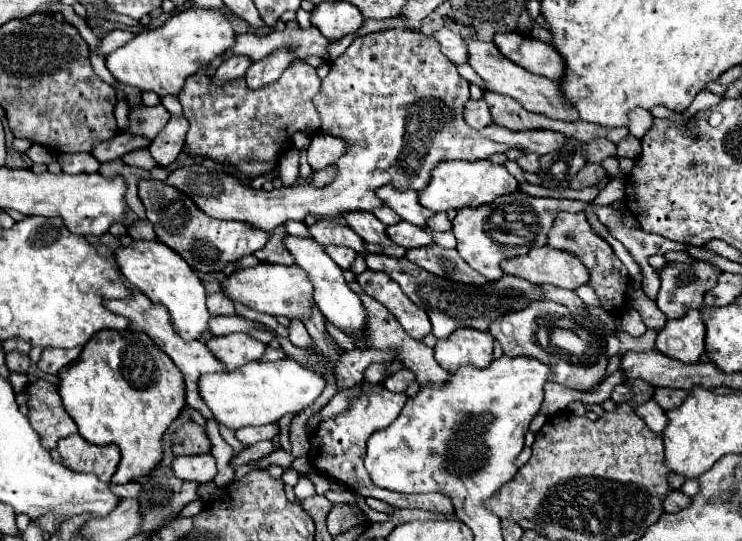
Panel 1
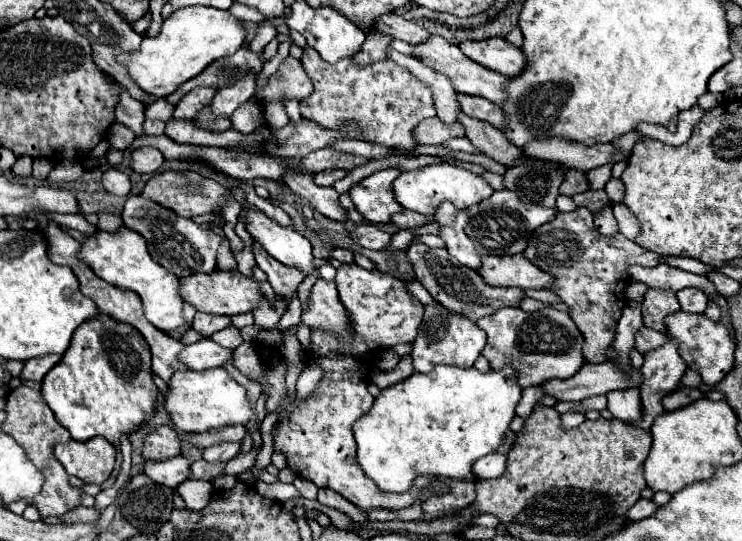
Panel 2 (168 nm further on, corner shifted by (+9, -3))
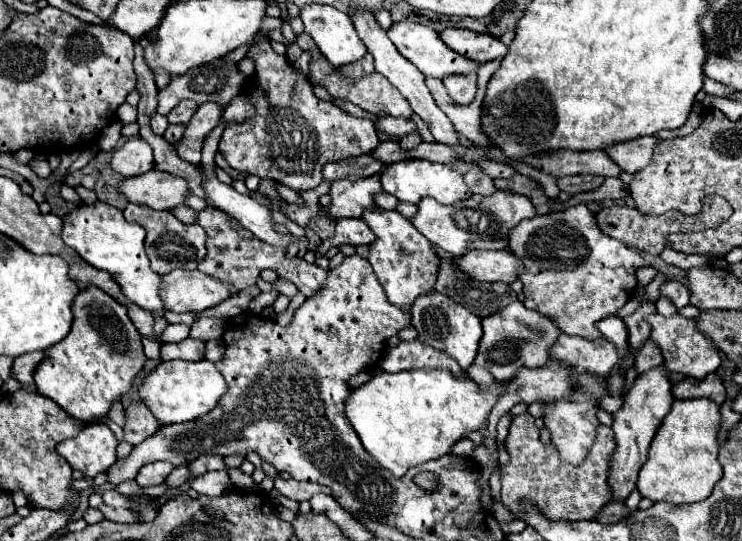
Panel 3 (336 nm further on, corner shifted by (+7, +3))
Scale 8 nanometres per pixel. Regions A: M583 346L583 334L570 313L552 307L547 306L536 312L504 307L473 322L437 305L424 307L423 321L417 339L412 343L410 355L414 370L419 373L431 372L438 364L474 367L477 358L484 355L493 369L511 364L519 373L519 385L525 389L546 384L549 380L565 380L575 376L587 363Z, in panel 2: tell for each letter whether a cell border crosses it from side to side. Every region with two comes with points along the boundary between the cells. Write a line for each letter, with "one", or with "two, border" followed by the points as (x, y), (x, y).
A: two, border (476, 322), (476, 325), (485, 335), (484, 348), (480, 352), (481, 354)

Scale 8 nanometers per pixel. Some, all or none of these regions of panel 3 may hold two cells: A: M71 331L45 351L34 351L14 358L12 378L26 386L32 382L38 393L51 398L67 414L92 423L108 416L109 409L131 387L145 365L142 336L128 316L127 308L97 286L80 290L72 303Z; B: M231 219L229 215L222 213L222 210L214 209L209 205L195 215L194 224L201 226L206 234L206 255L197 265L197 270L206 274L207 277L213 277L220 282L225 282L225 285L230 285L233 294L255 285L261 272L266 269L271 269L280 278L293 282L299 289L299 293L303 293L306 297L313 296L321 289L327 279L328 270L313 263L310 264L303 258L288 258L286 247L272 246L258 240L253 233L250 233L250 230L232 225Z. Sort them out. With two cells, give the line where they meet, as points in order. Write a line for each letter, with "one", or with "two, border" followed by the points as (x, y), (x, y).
A: two, border (44, 351), (43, 357), (32, 372), (32, 379), (34, 381)
B: one

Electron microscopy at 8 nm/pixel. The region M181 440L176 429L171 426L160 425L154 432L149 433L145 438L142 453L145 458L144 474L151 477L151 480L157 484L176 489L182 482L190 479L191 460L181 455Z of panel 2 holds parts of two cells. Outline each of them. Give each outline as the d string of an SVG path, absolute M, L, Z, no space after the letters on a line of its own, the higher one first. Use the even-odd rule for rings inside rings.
M160 425L145 438L142 453L149 461L164 461L174 459L182 454L182 445L178 432L171 426Z
M183 455L164 461L145 461L144 474L157 484L176 489L182 482L190 479L191 460Z

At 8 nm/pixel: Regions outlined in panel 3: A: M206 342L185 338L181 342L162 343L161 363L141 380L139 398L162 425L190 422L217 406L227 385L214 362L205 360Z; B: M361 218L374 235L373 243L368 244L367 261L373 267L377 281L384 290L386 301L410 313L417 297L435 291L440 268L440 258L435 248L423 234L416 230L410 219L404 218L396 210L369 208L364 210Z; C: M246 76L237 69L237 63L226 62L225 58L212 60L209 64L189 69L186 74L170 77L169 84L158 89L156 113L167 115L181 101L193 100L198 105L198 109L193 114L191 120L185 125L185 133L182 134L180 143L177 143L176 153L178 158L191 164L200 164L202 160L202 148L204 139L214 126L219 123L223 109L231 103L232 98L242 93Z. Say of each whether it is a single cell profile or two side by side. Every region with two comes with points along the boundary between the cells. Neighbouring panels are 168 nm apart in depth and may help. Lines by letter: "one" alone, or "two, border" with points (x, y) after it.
A: two, border (203, 359), (192, 361), (175, 358), (162, 361)
B: one
C: two, border (198, 105), (204, 101), (214, 101), (222, 110)

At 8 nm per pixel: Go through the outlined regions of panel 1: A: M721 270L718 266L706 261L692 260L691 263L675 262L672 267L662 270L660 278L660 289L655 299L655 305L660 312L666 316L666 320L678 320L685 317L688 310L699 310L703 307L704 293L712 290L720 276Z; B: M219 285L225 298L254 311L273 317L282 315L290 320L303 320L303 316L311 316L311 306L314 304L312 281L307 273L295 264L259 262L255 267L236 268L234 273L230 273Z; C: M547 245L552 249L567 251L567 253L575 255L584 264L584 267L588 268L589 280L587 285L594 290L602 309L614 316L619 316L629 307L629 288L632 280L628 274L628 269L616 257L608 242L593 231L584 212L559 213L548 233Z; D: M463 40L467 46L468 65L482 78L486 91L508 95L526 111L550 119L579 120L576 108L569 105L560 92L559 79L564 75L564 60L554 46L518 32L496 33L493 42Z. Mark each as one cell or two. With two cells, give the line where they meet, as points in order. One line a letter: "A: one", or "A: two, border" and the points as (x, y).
A: one
B: one
C: one
D: two, border (493, 41), (496, 48), (506, 58), (509, 58), (533, 74), (539, 74), (558, 81)

